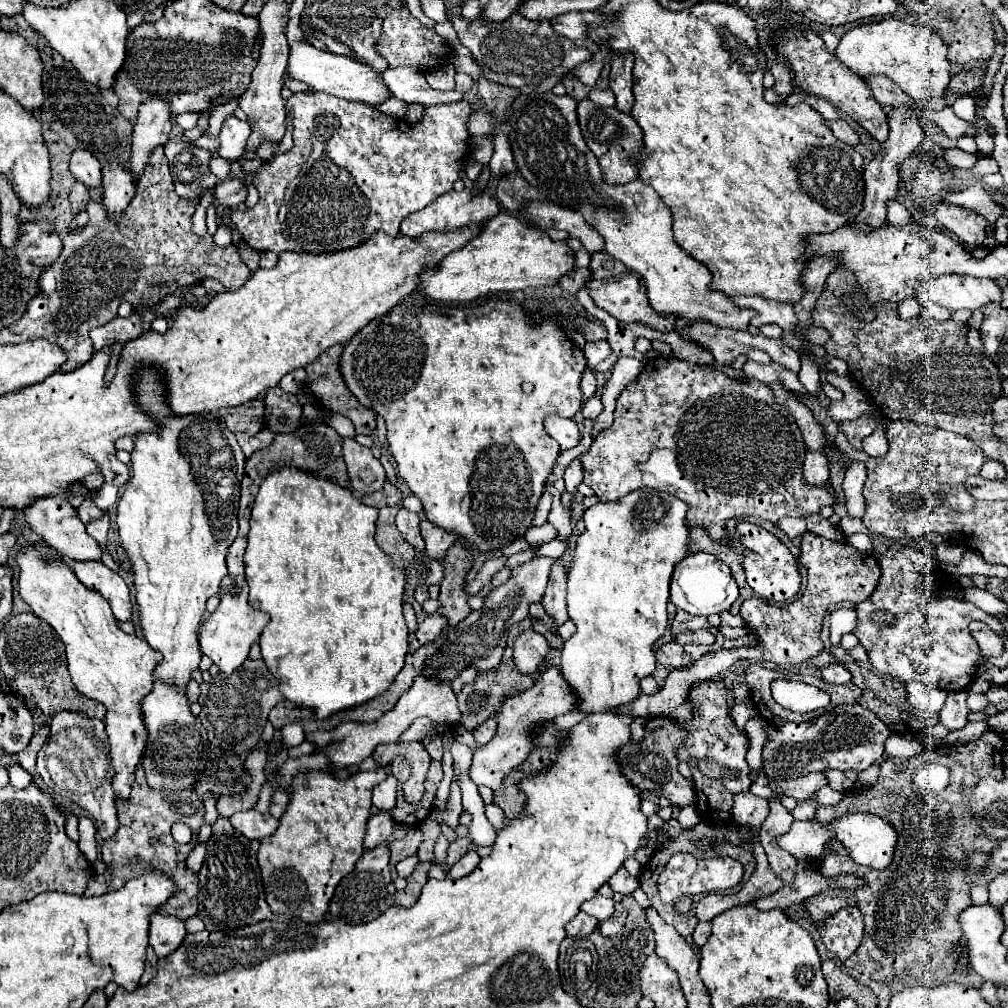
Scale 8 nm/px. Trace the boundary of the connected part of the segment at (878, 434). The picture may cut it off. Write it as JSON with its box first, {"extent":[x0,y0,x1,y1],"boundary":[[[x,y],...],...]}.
{"extent":[862,428,888,456],"boundary":[[[876,428],[874,434],[866,436],[866,440],[862,442],[864,446],[864,452],[868,456],[886,456],[888,452],[888,442],[886,442],[886,436],[884,436],[884,428]]]}

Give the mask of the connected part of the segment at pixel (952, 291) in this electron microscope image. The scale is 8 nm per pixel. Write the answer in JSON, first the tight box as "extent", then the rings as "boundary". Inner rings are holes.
{"extent":[916,274,1002,310],"boundary":[[[944,274],[940,278],[920,282],[916,288],[916,296],[922,304],[928,300],[940,306],[948,306],[952,310],[960,308],[982,308],[984,304],[998,302],[1002,299],[1002,291],[990,278],[974,278],[966,274]]]}

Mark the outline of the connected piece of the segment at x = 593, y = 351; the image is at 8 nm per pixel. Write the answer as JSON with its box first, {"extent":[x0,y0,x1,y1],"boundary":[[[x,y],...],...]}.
{"extent":[584,340,612,368],"boundary":[[[604,340],[604,344],[588,344],[586,348],[584,348],[584,358],[586,358],[586,364],[590,366],[590,368],[594,368],[594,366],[598,366],[602,360],[606,360],[608,356],[612,354],[612,348],[610,348],[610,344],[608,344],[608,340]]]}

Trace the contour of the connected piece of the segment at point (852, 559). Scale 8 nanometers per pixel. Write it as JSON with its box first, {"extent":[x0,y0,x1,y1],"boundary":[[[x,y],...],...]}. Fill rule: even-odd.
{"extent":[692,532,880,680],"boundary":[[[806,532],[802,536],[800,562],[808,570],[808,584],[806,584],[804,594],[786,606],[772,606],[760,598],[744,600],[744,604],[740,606],[740,616],[744,618],[746,626],[752,628],[752,632],[758,636],[760,646],[723,649],[714,654],[700,656],[700,660],[696,664],[692,664],[694,672],[700,680],[712,680],[712,678],[716,678],[716,674],[726,671],[738,660],[746,660],[746,658],[770,660],[776,664],[798,664],[798,662],[804,662],[816,654],[820,654],[824,650],[824,642],[820,640],[822,620],[824,620],[824,614],[828,612],[828,608],[836,606],[844,600],[854,602],[854,604],[864,602],[874,592],[878,578],[880,578],[880,568],[872,554],[860,552],[844,542],[832,542],[822,537],[821,546],[819,546],[818,539],[820,536],[816,536],[812,532]]]}

